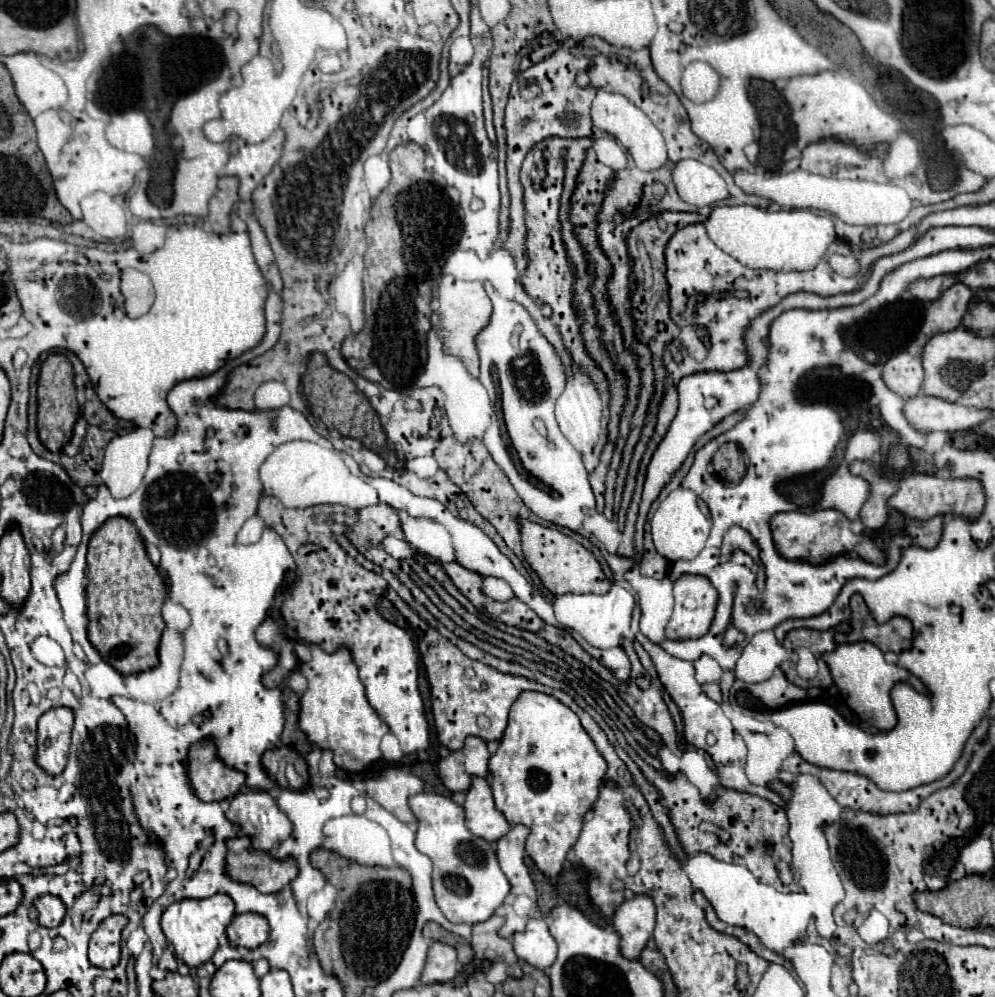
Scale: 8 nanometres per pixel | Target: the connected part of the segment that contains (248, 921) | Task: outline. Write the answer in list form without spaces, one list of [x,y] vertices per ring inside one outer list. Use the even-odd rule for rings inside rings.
[[[244,912],[244,914],[234,916],[230,926],[226,928],[226,934],[228,934],[230,942],[234,942],[236,946],[258,948],[260,944],[264,944],[268,940],[270,926],[262,914]]]

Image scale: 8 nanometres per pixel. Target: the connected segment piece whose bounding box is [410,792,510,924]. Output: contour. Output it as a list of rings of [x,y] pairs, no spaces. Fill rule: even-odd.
[[[420,792],[410,796],[410,808],[418,818],[416,848],[434,862],[434,894],[444,916],[450,922],[466,924],[488,920],[510,892],[510,882],[500,870],[490,844],[466,828],[464,808],[446,796]]]

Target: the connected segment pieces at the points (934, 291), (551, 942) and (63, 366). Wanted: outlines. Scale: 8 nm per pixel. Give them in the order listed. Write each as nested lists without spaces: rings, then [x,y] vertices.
[[[950,274],[934,276],[934,278],[928,278],[928,280],[916,280],[910,286],[910,292],[912,292],[914,298],[918,298],[922,302],[932,302],[932,300],[938,300],[938,296],[942,296],[942,292],[956,282],[958,282],[958,276],[956,278],[950,276]]]
[[[532,918],[524,932],[514,936],[514,950],[520,960],[544,970],[556,960],[556,940],[542,918]]]
[[[50,354],[42,368],[38,378],[38,436],[42,444],[58,454],[64,448],[64,442],[72,438],[72,428],[78,418],[78,402],[76,402],[76,386],[74,386],[74,370],[70,360],[64,354]]]

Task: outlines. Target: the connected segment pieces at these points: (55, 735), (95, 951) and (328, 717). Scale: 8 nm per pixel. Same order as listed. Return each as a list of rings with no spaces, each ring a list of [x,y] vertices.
[[[66,706],[50,708],[38,722],[36,760],[48,774],[60,774],[66,766],[70,734],[74,726],[74,710]]]
[[[114,914],[96,928],[90,938],[88,958],[98,968],[114,968],[120,962],[120,932],[128,924],[126,916]]]
[[[312,646],[312,660],[300,666],[300,672],[308,680],[308,688],[300,698],[300,728],[308,734],[308,740],[322,750],[334,752],[334,764],[350,772],[364,772],[374,762],[382,760],[380,738],[390,728],[380,720],[376,710],[366,700],[364,684],[358,678],[358,666],[348,648],[340,648],[334,654],[324,652],[320,646]]]

